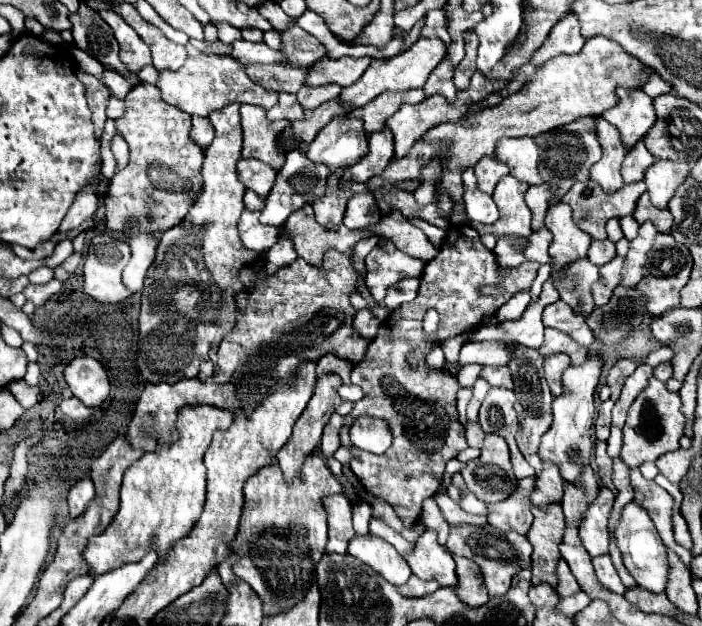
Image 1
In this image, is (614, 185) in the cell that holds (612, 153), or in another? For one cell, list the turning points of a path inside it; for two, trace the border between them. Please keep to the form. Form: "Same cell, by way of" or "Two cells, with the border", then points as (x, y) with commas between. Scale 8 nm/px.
Same cell, by way of (607, 169)

